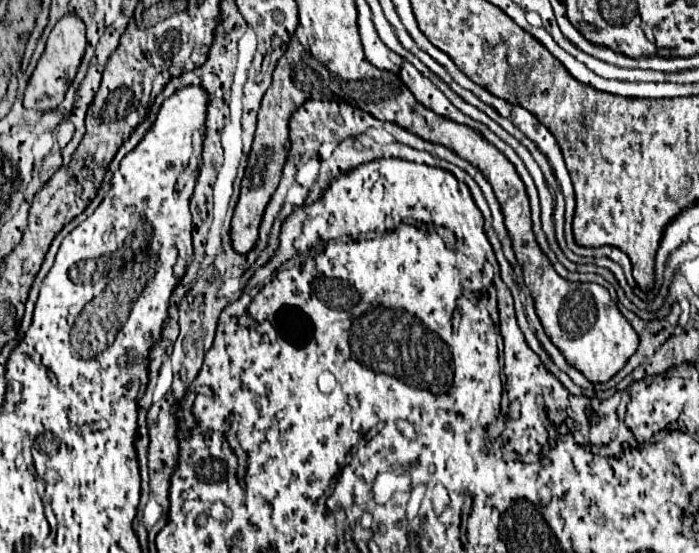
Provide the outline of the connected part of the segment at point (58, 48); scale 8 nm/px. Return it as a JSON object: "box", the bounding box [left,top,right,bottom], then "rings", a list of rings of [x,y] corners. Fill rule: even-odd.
{"box":[23,13,85,111],"rings":[[[69,13],[57,21],[57,25],[53,27],[53,31],[47,39],[45,51],[43,51],[43,55],[41,55],[41,59],[27,83],[27,89],[25,89],[25,97],[23,97],[25,109],[49,111],[49,109],[57,107],[61,103],[69,83],[73,81],[73,77],[77,73],[83,53],[85,53],[85,25],[79,15]]]}

